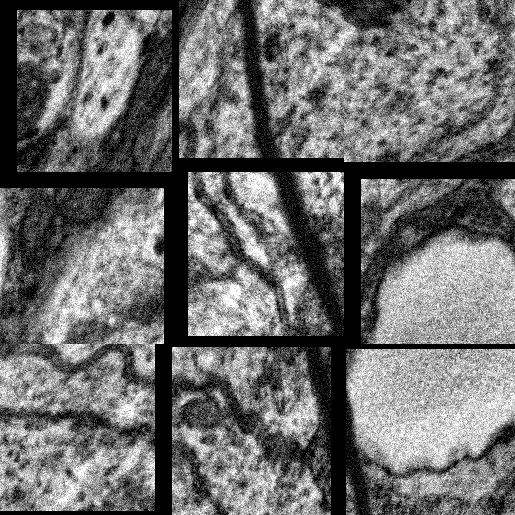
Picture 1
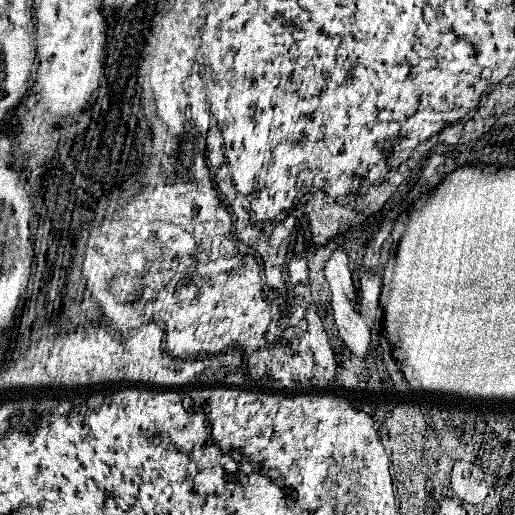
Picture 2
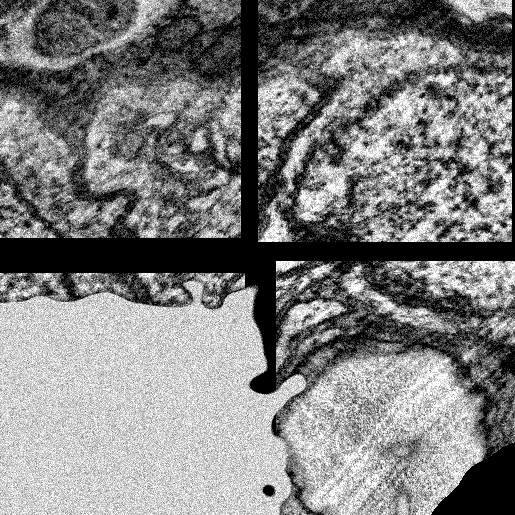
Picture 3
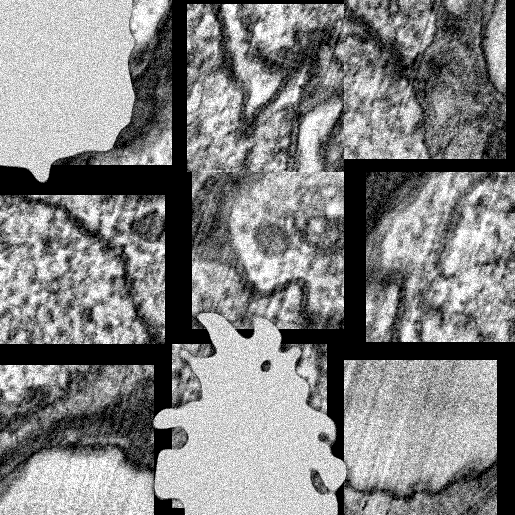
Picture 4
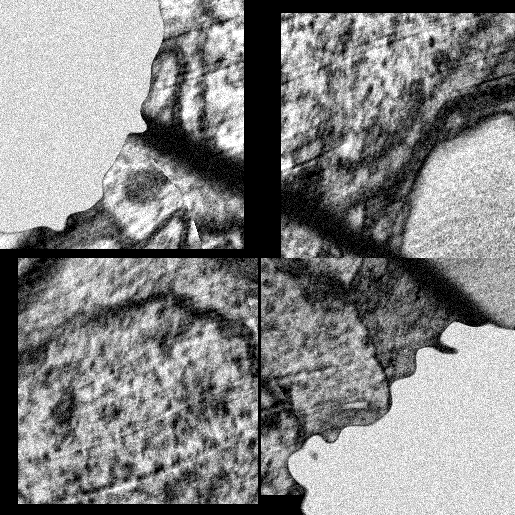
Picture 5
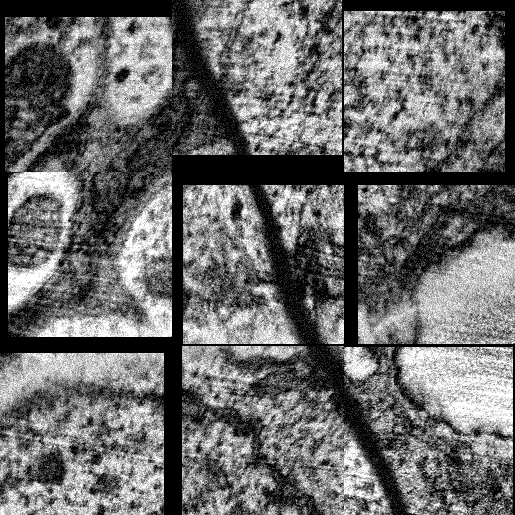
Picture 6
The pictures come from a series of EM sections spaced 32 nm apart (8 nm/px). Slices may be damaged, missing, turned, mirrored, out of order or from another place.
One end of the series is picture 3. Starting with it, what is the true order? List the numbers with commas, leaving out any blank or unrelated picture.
3, 4, 5, 1, 6, 2

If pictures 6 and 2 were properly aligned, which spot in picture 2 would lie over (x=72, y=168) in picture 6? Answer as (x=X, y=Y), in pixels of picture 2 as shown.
(x=18, y=147)

